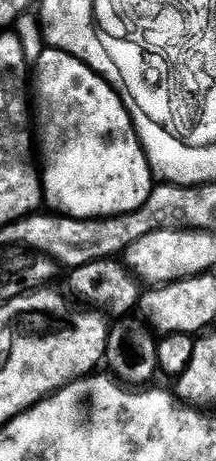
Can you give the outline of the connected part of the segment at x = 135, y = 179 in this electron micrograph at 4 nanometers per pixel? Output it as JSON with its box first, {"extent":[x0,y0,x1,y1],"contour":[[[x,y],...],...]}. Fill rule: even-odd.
{"extent":[34,49,154,219],"contour":[[[44,49],[37,59],[34,59],[34,131],[38,136],[38,155],[44,158],[42,163],[42,182],[44,185],[44,203],[53,212],[59,213],[70,219],[103,219],[114,215],[125,215],[134,209],[138,209],[150,197],[154,186],[154,176],[151,167],[148,166],[148,156],[144,153],[144,147],[140,138],[136,135],[136,126],[132,124],[132,116],[129,108],[120,99],[114,87],[105,79],[92,71],[80,59],[74,58],[70,53],[55,49]]]}

